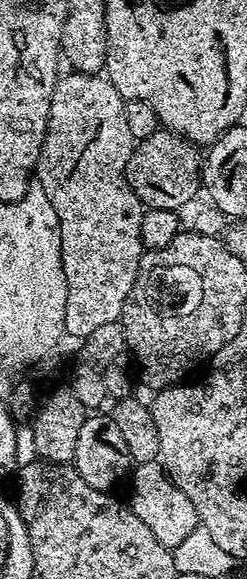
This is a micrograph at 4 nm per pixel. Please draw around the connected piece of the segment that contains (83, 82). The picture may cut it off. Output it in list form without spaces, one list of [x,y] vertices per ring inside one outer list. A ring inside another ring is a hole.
[[[75,71],[59,76],[50,100],[50,118],[42,154],[38,160],[36,181],[44,187],[44,195],[56,207],[60,223],[60,255],[66,280],[64,327],[69,336],[85,339],[104,323],[119,320],[124,303],[130,298],[136,283],[138,264],[142,262],[144,246],[140,239],[140,219],[144,212],[141,199],[126,181],[128,159],[134,153],[135,140],[128,131],[124,116],[126,101],[104,75]]]

